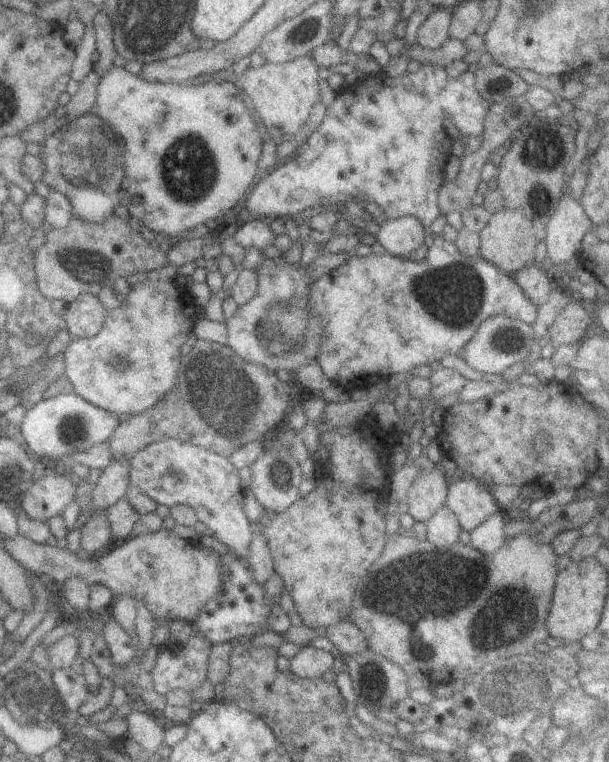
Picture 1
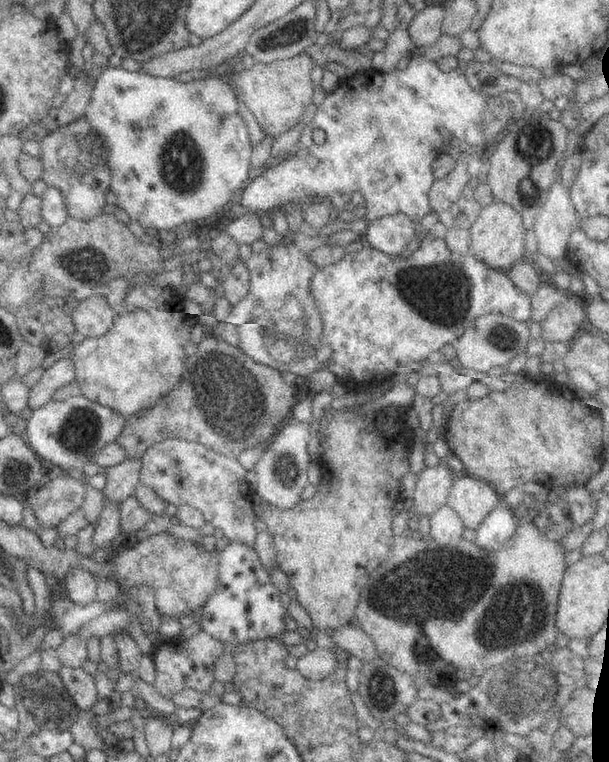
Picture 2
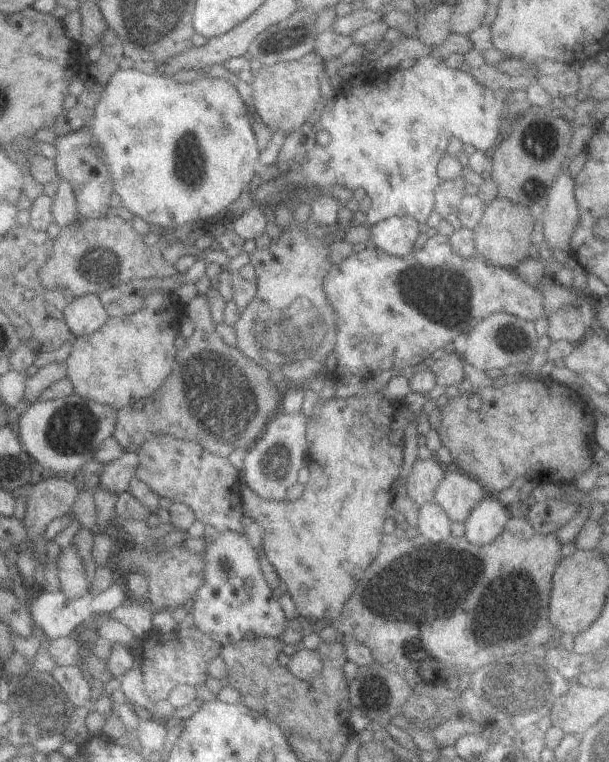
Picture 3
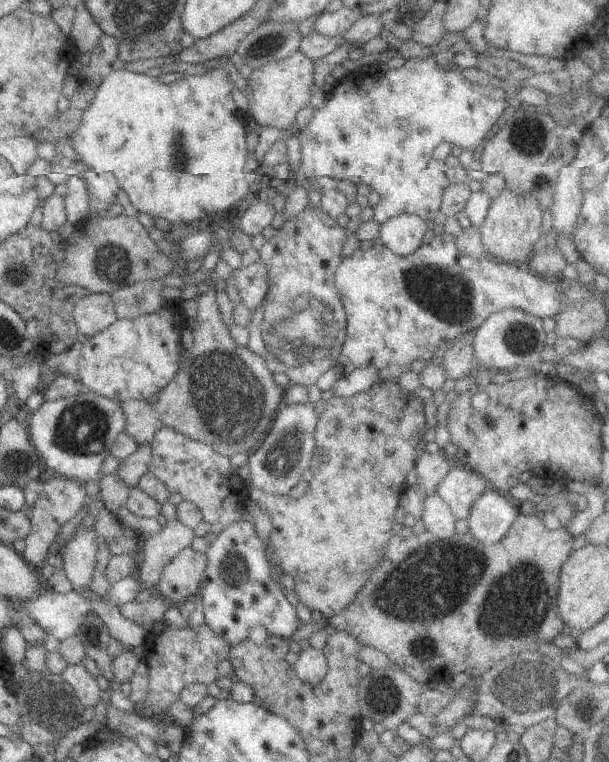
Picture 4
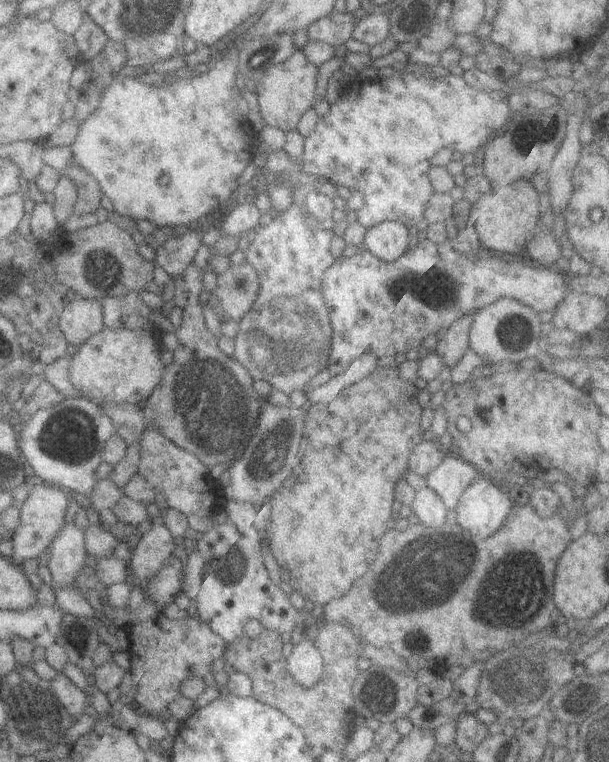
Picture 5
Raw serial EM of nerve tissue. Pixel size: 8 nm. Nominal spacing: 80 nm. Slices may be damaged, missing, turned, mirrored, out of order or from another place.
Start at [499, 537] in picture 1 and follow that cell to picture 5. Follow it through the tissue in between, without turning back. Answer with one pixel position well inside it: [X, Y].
[482, 508]

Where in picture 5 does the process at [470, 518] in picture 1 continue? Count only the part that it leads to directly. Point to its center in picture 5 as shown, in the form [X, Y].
[452, 476]

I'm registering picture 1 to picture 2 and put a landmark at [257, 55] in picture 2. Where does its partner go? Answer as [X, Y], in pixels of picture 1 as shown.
[265, 56]

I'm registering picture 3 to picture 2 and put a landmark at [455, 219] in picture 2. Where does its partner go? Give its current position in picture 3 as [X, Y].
[463, 220]

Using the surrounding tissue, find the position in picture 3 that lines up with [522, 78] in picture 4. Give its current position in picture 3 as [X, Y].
[531, 77]

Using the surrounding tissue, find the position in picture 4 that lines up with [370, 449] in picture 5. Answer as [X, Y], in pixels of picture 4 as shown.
[374, 455]

